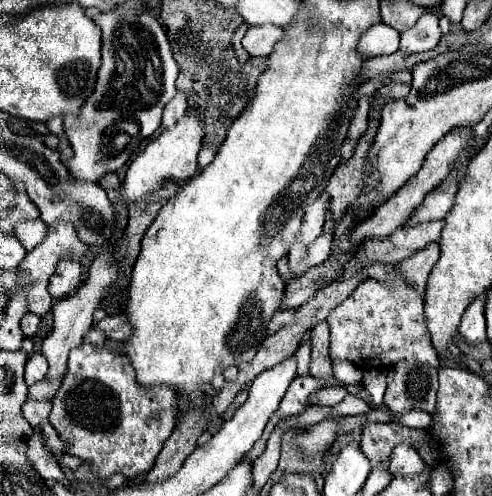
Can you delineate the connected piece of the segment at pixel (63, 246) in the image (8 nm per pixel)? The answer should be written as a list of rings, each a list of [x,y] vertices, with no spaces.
[[[57,220],[57,222],[53,222],[51,226],[47,226],[47,236],[43,238],[43,242],[41,242],[39,246],[35,246],[31,252],[27,252],[23,264],[19,266],[19,268],[21,268],[23,272],[27,272],[29,278],[31,278],[31,288],[29,288],[29,298],[27,298],[27,300],[29,300],[29,312],[33,312],[33,314],[37,314],[37,316],[45,316],[45,314],[51,310],[53,300],[49,298],[47,284],[49,284],[49,276],[55,272],[59,260],[61,260],[61,258],[67,258],[67,256],[81,260],[87,252],[89,252],[89,246],[83,244],[81,240],[77,240],[77,232],[75,232],[75,228],[73,228],[71,222],[67,222],[67,220]]]

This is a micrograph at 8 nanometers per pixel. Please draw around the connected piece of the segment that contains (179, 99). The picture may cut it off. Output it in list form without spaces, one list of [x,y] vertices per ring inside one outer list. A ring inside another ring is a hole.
[[[177,92],[173,96],[173,100],[165,106],[165,112],[163,112],[163,128],[171,128],[187,110],[187,96],[183,92]]]

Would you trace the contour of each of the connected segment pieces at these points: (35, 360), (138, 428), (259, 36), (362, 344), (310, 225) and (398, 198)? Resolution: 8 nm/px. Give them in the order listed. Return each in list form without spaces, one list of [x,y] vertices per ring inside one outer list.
[[[35,352],[29,356],[27,364],[25,364],[25,382],[27,386],[45,380],[47,378],[47,370],[49,370],[49,362],[41,352]]]
[[[89,342],[71,350],[69,370],[51,404],[53,410],[49,414],[49,422],[63,440],[65,452],[89,462],[99,478],[123,474],[127,480],[135,480],[149,472],[155,466],[165,440],[173,434],[179,414],[179,394],[175,390],[169,386],[141,386],[135,378],[135,368],[125,354],[115,352],[109,346],[95,346]]]
[[[273,24],[249,26],[249,30],[243,36],[243,48],[251,56],[269,56],[269,52],[281,40],[281,36],[283,36],[283,30]]]
[[[391,278],[391,284],[365,280],[347,300],[329,312],[327,324],[333,336],[329,346],[333,360],[349,360],[369,368],[389,368],[397,362],[431,364],[435,368],[441,364],[437,350],[431,346],[423,300],[401,280]]]
[[[323,192],[319,196],[319,200],[315,200],[311,206],[307,206],[305,216],[303,216],[301,230],[299,230],[299,234],[295,236],[293,242],[307,246],[307,244],[311,244],[321,234],[323,222],[325,222],[325,214],[327,214],[327,208],[329,208],[329,202],[331,202],[331,196],[327,192]]]
[[[457,128],[457,130],[449,132],[443,140],[439,140],[439,144],[435,144],[435,146],[431,148],[431,152],[427,154],[427,158],[425,158],[425,162],[423,162],[423,168],[419,168],[419,172],[417,172],[411,180],[407,180],[407,184],[405,184],[403,188],[399,188],[399,192],[395,192],[395,196],[391,196],[385,204],[381,204],[379,208],[375,208],[375,212],[373,212],[365,222],[361,222],[361,224],[353,230],[353,234],[351,234],[353,240],[387,238],[393,230],[397,230],[399,226],[403,226],[405,220],[407,220],[407,216],[409,216],[415,208],[421,206],[423,198],[441,184],[441,180],[447,176],[449,164],[457,160],[457,156],[461,154],[463,148],[467,148],[469,140],[471,140],[471,136],[469,136],[469,130],[467,130],[467,128]]]

